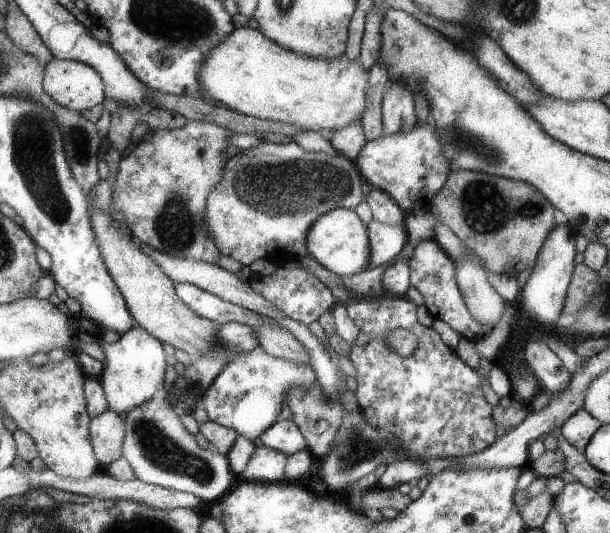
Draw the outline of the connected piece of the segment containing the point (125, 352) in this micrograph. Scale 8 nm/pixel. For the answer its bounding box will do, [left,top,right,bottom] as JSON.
[95,324,168,415]

